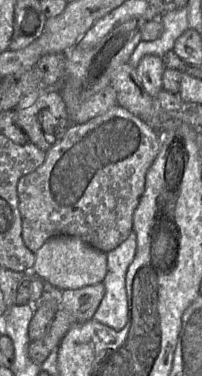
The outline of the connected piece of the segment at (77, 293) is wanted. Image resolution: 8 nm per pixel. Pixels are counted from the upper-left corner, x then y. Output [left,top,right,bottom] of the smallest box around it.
[60,282,105,323]

